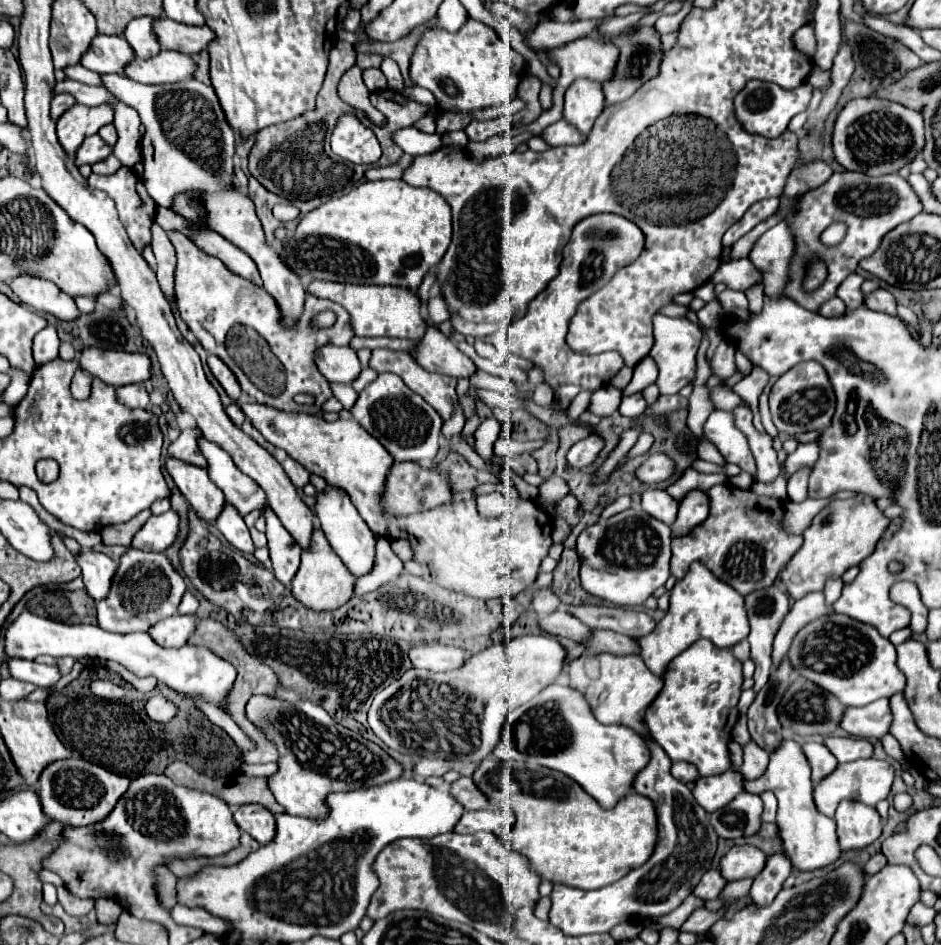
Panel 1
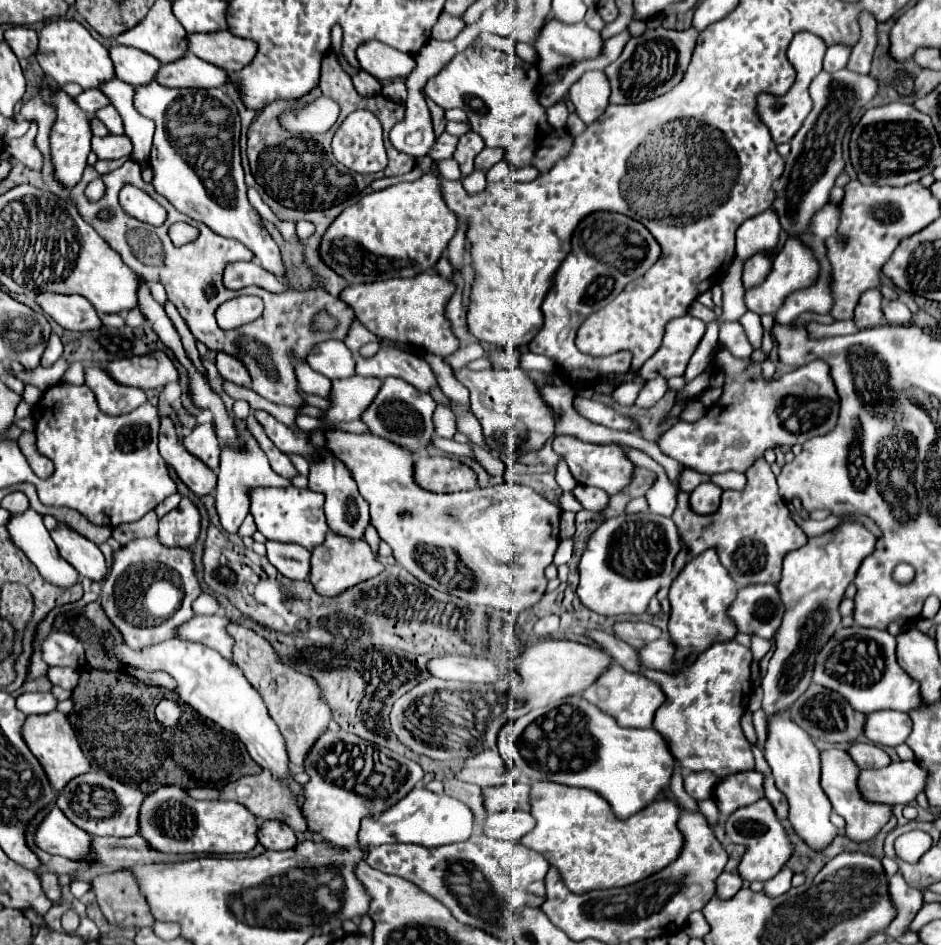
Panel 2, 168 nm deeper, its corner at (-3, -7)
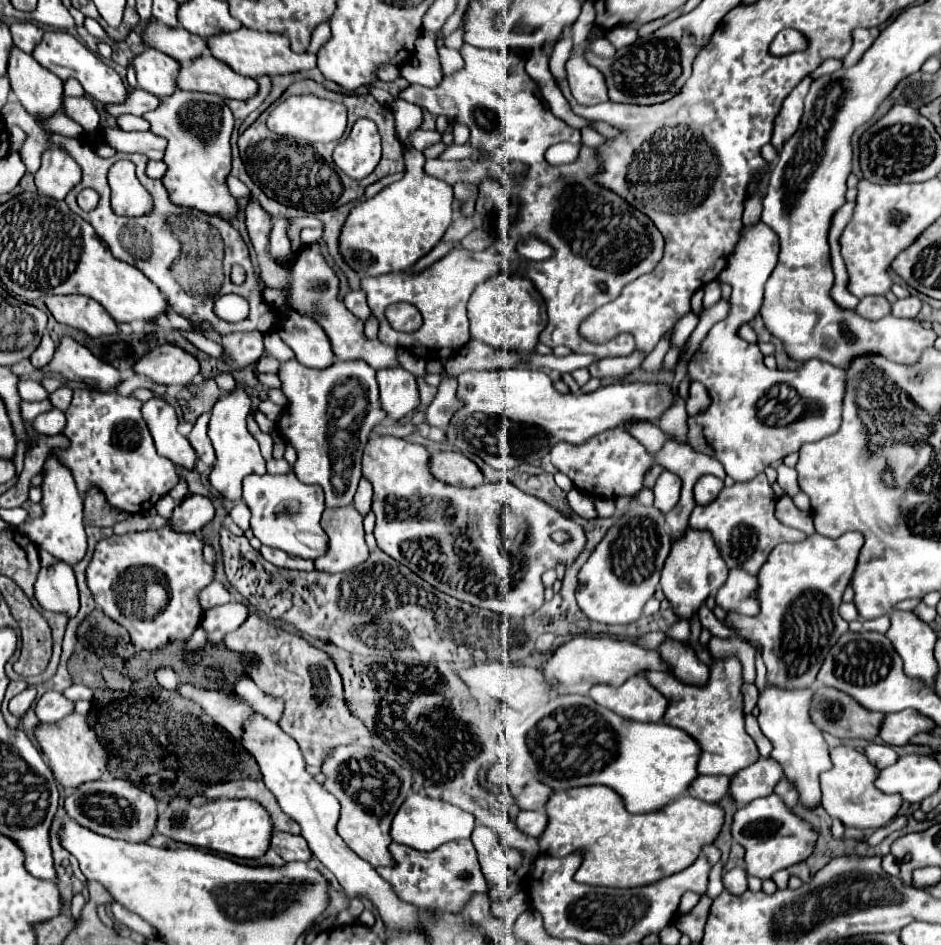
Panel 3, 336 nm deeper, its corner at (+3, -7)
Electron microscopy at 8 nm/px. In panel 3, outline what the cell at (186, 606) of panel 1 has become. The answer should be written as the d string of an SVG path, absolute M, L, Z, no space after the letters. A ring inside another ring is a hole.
M212 581L208 587L202 589L202 593L198 593L198 601L202 603L202 611L208 611L216 605L224 605L230 601L230 593L218 583L218 581Z

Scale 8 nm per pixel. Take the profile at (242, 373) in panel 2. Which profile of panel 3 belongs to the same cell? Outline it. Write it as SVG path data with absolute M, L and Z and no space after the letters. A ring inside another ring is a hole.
M258 331L224 335L220 339L220 345L224 349L222 359L224 361L234 361L236 369L244 369L244 367L252 365L264 353L262 333L258 333Z

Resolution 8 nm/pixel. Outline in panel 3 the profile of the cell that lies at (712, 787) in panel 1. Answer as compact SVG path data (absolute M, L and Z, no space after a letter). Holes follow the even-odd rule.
M758 759L754 765L738 771L734 777L730 777L728 795L740 807L758 797L770 795L774 785L780 779L782 779L782 767L778 767L778 763L774 763L774 759Z

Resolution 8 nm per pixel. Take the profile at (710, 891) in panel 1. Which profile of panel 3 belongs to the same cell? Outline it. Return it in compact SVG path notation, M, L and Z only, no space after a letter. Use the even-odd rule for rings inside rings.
M742 867L726 871L722 875L722 883L724 883L726 891L730 891L732 895L740 895L740 893L744 893L748 889L746 887L746 871Z

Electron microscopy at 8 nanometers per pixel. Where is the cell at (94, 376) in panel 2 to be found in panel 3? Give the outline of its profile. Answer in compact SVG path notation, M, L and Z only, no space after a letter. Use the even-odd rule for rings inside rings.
M64 337L54 353L54 359L40 371L60 373L66 381L84 383L100 393L112 393L124 381L122 373L112 365L94 357L84 345L72 337Z

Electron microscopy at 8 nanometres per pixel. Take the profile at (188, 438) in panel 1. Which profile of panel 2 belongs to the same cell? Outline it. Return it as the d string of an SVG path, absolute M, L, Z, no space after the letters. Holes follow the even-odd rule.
M212 421L194 427L194 431L184 437L184 447L192 455L196 455L198 459L202 459L212 471L218 471L220 443L218 443L216 429L214 429L214 423Z

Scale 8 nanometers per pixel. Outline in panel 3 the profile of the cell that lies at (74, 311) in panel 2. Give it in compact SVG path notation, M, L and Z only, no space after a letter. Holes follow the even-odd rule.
M56 295L44 299L48 311L54 315L54 319L62 325L74 325L74 329L80 329L88 333L90 337L102 337L102 335L114 335L118 333L114 319L100 307L94 299L84 295Z

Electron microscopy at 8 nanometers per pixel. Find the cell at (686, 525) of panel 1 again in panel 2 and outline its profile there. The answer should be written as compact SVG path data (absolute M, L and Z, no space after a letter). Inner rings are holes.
M700 483L690 493L690 505L696 513L714 513L720 507L722 489L714 483Z

